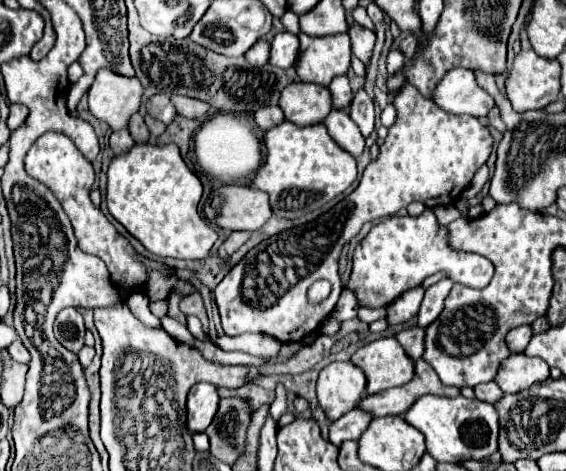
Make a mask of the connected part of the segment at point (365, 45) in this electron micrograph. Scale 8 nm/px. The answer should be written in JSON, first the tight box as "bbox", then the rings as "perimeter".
{"bbox":[349,25,375,65],"perimeter":[[[353,25],[349,29],[349,37],[351,37],[351,45],[353,45],[353,53],[365,63],[369,65],[373,47],[375,47],[375,33],[369,29],[363,29],[361,25]]]}

